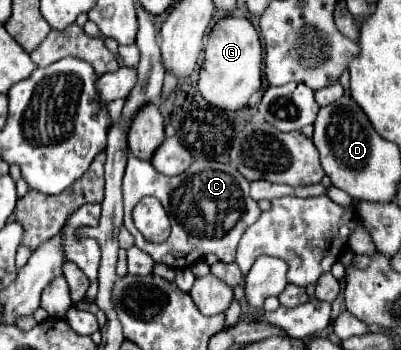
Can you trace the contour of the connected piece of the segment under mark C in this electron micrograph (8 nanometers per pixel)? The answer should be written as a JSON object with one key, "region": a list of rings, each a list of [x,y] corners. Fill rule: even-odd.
{"region":[[[129,157],[125,177],[123,177],[123,203],[125,203],[125,227],[133,235],[135,245],[153,257],[153,261],[165,263],[173,269],[193,265],[201,257],[213,253],[221,261],[233,261],[237,243],[243,231],[257,221],[261,209],[249,195],[249,181],[233,167],[219,161],[195,161],[191,167],[175,177],[165,177],[153,169],[149,161]],[[153,195],[157,197],[169,219],[171,235],[165,243],[155,245],[143,239],[131,221],[131,209],[137,205],[137,199]],[[189,217],[195,225],[189,229]]]}

